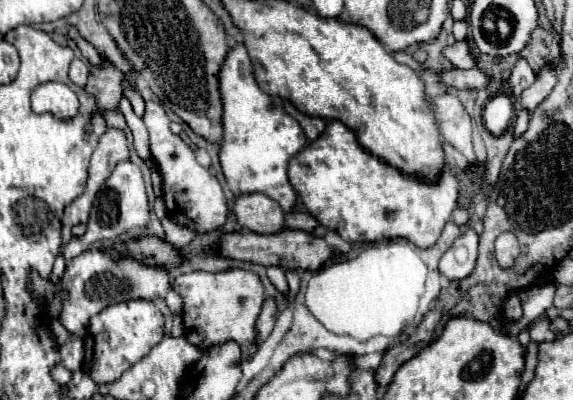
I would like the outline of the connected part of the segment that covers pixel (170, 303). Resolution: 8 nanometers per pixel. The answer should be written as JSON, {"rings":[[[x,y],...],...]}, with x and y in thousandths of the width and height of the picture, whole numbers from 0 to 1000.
{"rings":[[[194,618],[155,623],[155,628],[141,633],[138,643],[131,643],[117,663],[113,693],[103,703],[99,718],[92,718],[89,703],[75,703],[68,688],[54,683],[54,728],[68,748],[86,753],[99,723],[110,728],[110,768],[106,768],[103,798],[117,818],[117,828],[138,848],[148,838],[159,793],[201,758],[215,758],[215,753],[229,753],[229,748],[267,753],[274,743],[281,743],[291,753],[291,768],[302,783],[318,783],[319,770],[318,745],[302,725],[295,683],[284,663],[246,658],[246,648],[229,643],[222,633],[204,633]]]}

